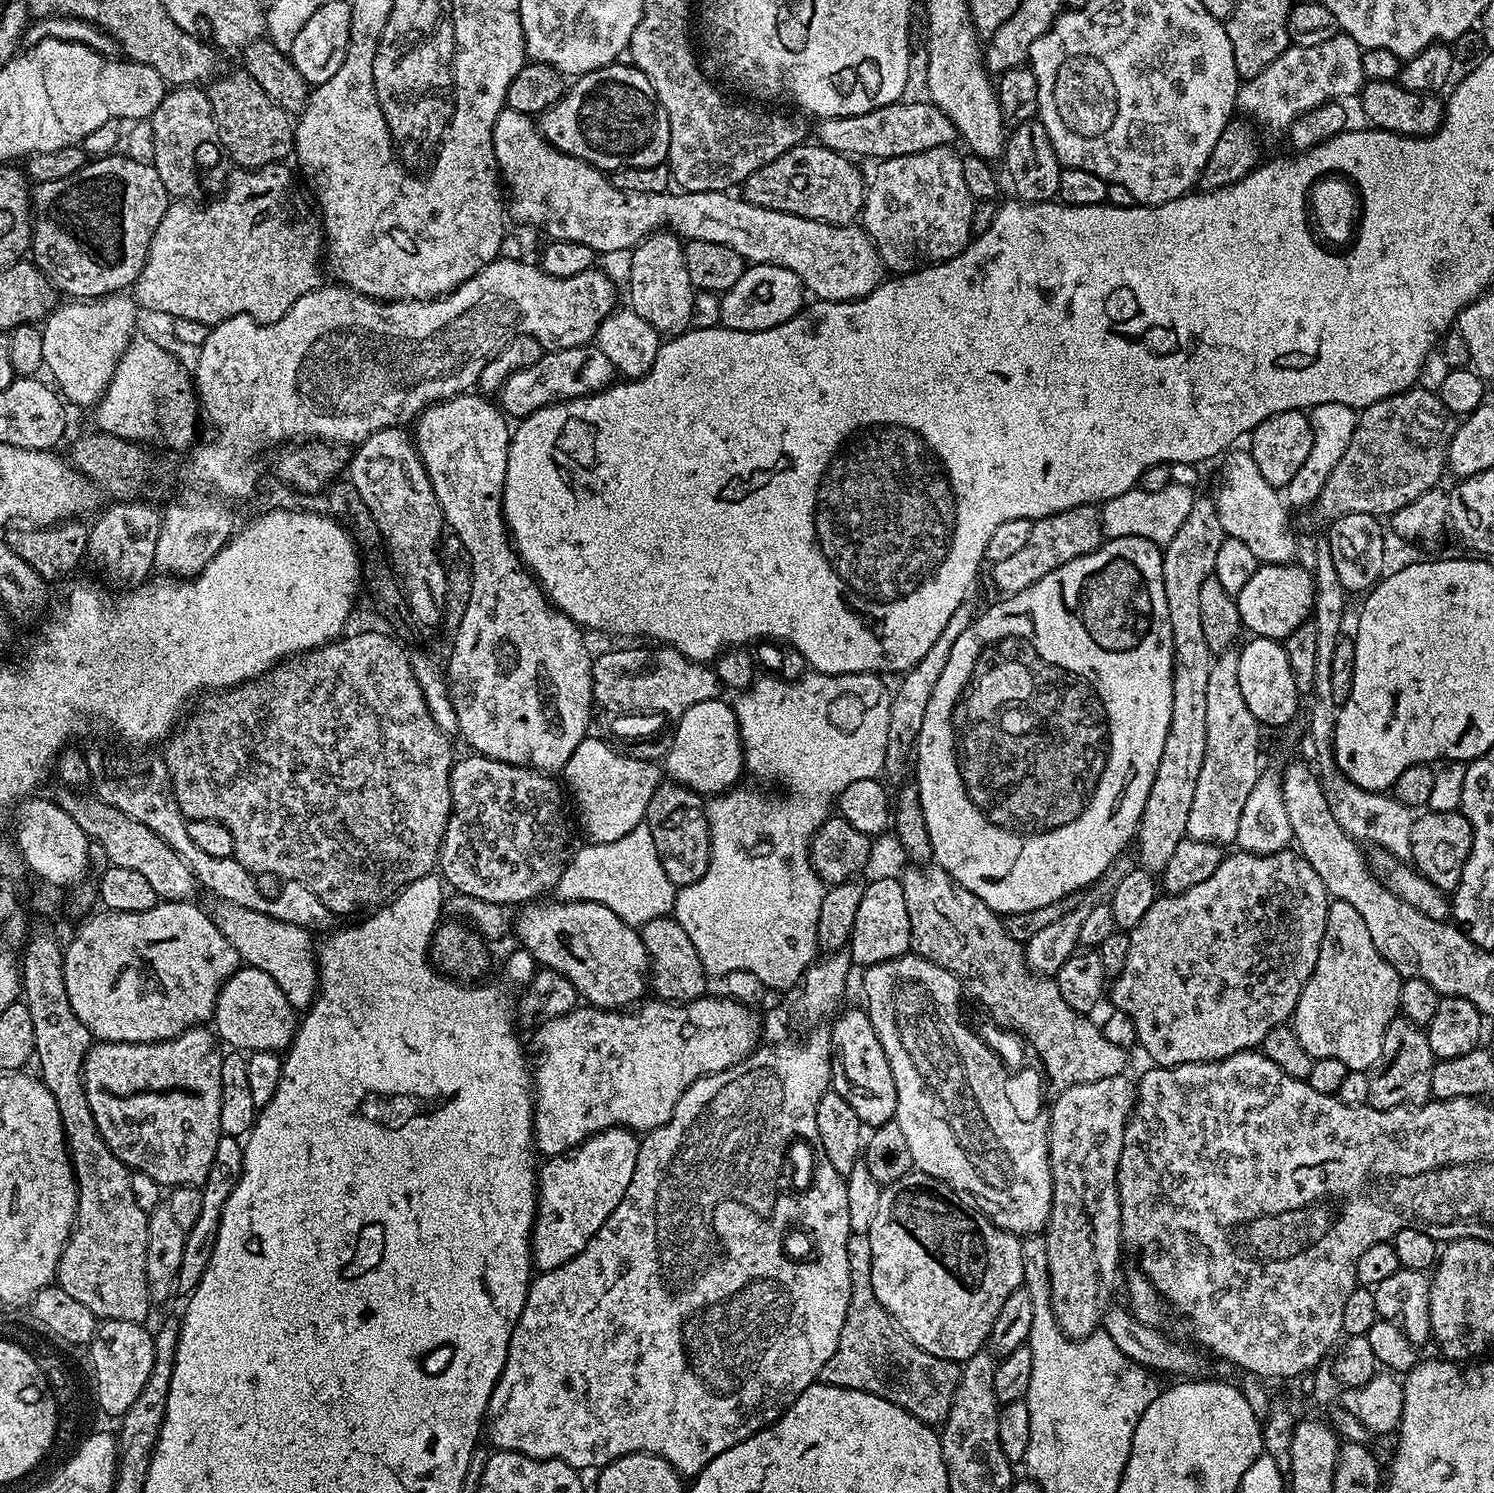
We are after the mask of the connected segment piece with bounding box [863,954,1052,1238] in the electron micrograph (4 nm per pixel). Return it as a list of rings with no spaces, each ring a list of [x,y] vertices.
[[[909,954],[886,962],[869,964],[863,969],[863,972],[865,1000],[863,1003],[866,1005],[870,1022],[874,1026],[874,1034],[878,1034],[878,1042],[882,1042],[882,1050],[886,1050],[886,1062],[890,1062],[890,1074],[894,1074],[894,1090],[898,1090],[898,1106],[894,1119],[898,1122],[898,1126],[902,1126],[902,1134],[910,1146],[910,1158],[913,1165],[930,1178],[949,1184],[956,1192],[975,1201],[984,1215],[989,1217],[997,1228],[1013,1232],[1015,1236],[1021,1238],[1043,1233],[1048,1227],[1048,1219],[1052,1209],[1052,1175],[1048,1162],[1046,1100],[1044,1104],[1044,1092],[1040,1089],[1041,1073],[1037,1069],[1036,1073],[1032,1068],[1024,1068],[1021,1072],[1014,1073],[1013,1076],[1008,1073],[1007,1066],[992,1053],[991,1046],[984,1044],[982,1037],[975,1036],[964,1025],[964,1020],[960,1017],[962,985],[959,980],[954,978],[954,974],[942,970],[942,966],[938,966],[921,956]]]

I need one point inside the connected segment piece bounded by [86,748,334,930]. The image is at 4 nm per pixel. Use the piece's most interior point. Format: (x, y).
(140, 785)

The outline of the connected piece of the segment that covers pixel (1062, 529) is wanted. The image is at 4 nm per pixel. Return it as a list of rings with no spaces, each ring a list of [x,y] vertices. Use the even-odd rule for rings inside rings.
[[[1091,504],[1033,520],[1026,543],[1012,557],[991,565],[992,584],[1000,594],[1013,596],[1038,582],[1038,578],[1046,578],[1046,574],[1058,570],[1058,566],[1066,566],[1066,562],[1074,562],[1074,558],[1095,552],[1101,543],[1101,513]]]

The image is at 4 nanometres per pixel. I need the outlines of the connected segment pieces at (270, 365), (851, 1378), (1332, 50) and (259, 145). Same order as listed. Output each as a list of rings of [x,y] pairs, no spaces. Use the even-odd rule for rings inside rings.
[[[497,258],[487,264],[474,278],[467,279],[462,286],[456,287],[453,292],[434,300],[374,300],[371,296],[364,296],[361,292],[353,292],[352,289],[343,286],[335,286],[336,288],[321,286],[313,292],[302,294],[302,298],[298,298],[298,302],[294,302],[294,306],[290,306],[290,310],[285,316],[273,324],[260,324],[248,316],[235,316],[215,325],[209,331],[206,342],[198,349],[200,357],[196,360],[196,372],[194,368],[194,387],[198,404],[203,415],[205,412],[209,422],[212,423],[212,437],[209,440],[201,439],[191,449],[190,455],[192,457],[189,458],[188,465],[184,468],[184,489],[180,492],[180,504],[172,504],[168,509],[166,507],[163,509],[160,533],[158,534],[158,550],[154,550],[155,567],[161,573],[171,574],[176,578],[191,578],[200,575],[200,571],[218,555],[233,535],[234,528],[228,525],[228,500],[240,500],[255,490],[256,479],[260,476],[260,464],[256,461],[256,455],[263,448],[273,447],[272,449],[275,449],[277,446],[287,445],[289,442],[316,441],[331,442],[336,446],[355,446],[378,430],[407,425],[407,420],[408,423],[415,421],[416,417],[431,404],[437,404],[439,400],[448,400],[451,396],[459,396],[471,391],[479,383],[481,372],[485,366],[514,337],[532,336],[545,351],[570,349],[595,341],[596,332],[600,329],[600,325],[612,315],[617,307],[616,288],[612,285],[611,278],[599,270],[574,274],[574,278],[558,278],[546,274],[535,263],[528,263],[524,260]]]
[[[853,1232],[846,1242],[846,1262],[850,1262],[850,1306],[846,1310],[846,1322],[842,1322],[838,1350],[834,1350],[834,1354],[830,1354],[830,1362],[822,1366],[820,1380],[830,1386],[862,1390],[878,1398],[886,1398],[886,1402],[894,1402],[894,1406],[914,1414],[914,1418],[918,1418],[924,1424],[943,1425],[950,1414],[950,1406],[954,1402],[954,1394],[960,1381],[961,1365],[955,1360],[926,1354],[926,1350],[919,1348],[896,1325],[892,1315],[882,1306],[882,1302],[878,1302],[870,1282],[872,1259],[870,1258],[870,1238],[867,1232]]]
[[[1337,31],[1334,38],[1318,46],[1288,47],[1270,62],[1270,66],[1266,66],[1266,70],[1262,70],[1262,74],[1241,83],[1236,107],[1241,113],[1245,112],[1245,117],[1253,116],[1248,118],[1261,129],[1283,133],[1303,112],[1329,102],[1347,101],[1347,96],[1355,97],[1365,83],[1360,44],[1346,33]]]
[[[243,70],[233,76],[217,75],[207,85],[218,138],[233,165],[240,168],[261,168],[267,164],[287,161],[294,152],[294,124],[289,113],[262,90],[254,78]],[[288,119],[290,119],[288,121]],[[288,156],[288,157],[287,157]]]

